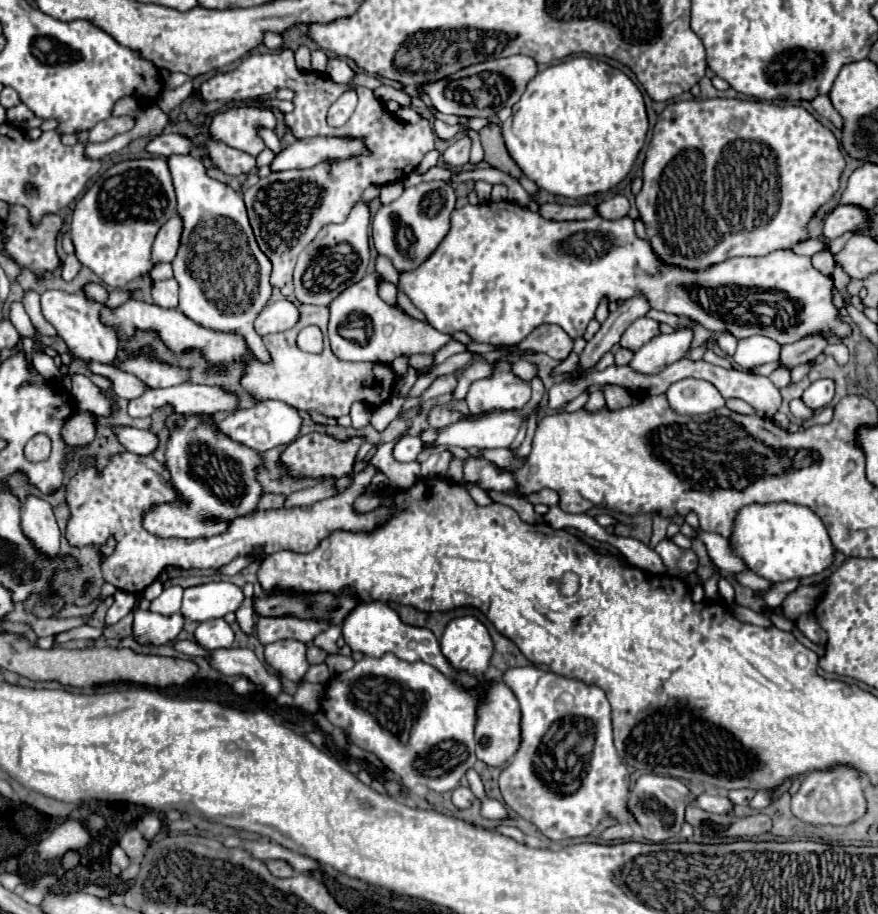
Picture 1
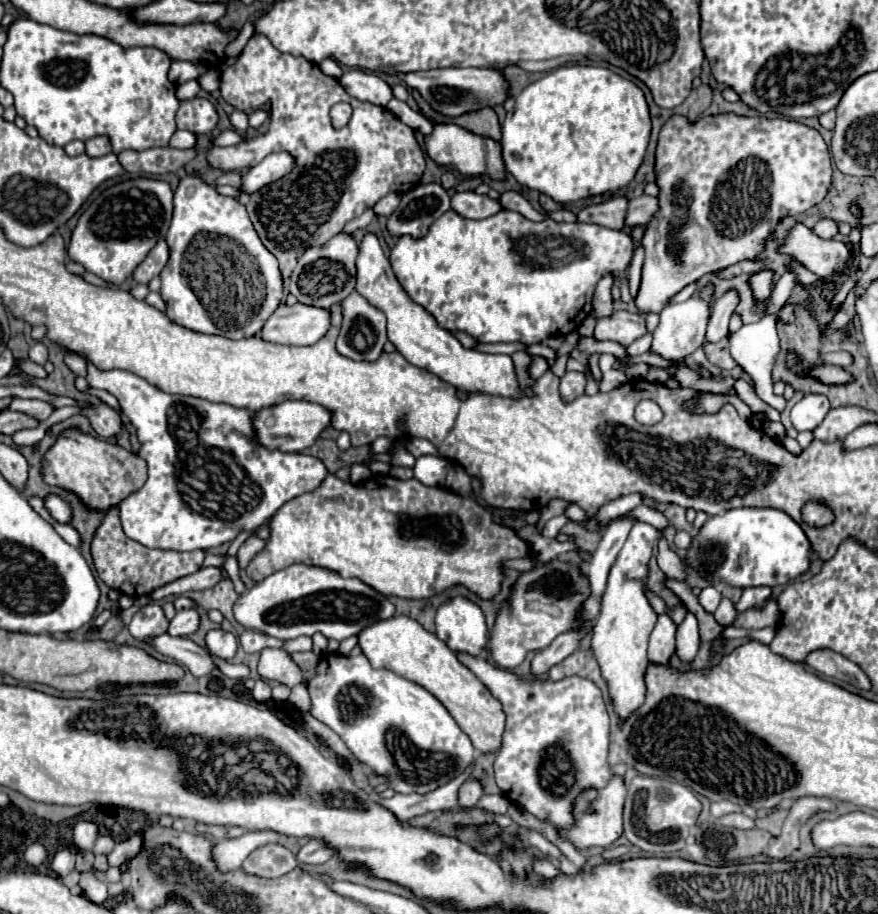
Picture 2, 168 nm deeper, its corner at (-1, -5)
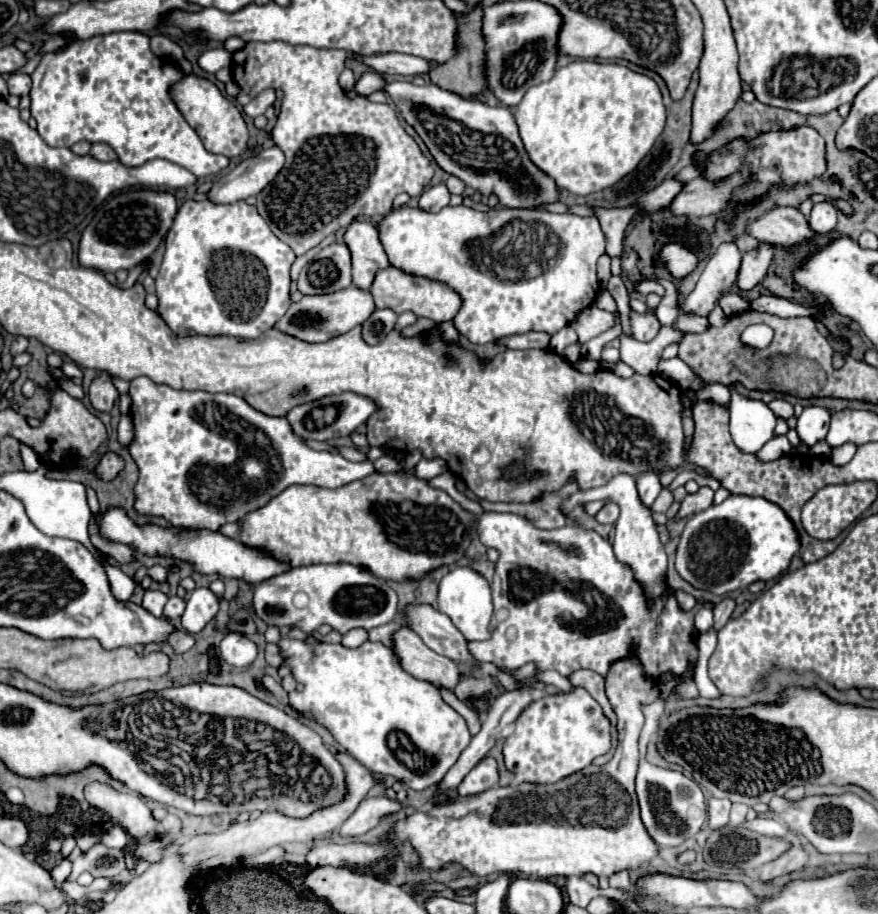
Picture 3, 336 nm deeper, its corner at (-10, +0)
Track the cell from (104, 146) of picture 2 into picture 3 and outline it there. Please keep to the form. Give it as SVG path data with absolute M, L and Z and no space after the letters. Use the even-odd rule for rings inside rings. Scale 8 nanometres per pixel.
M94 143L92 149L90 149L90 155L100 159L100 161L114 161L114 159L118 159L116 151L108 143Z

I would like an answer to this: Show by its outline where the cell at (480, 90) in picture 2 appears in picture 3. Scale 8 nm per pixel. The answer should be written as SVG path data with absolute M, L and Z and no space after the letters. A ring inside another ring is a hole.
M386 53L386 55L372 55L372 57L358 57L366 65L370 65L374 71L382 75L404 75L404 77L414 77L414 75L428 75L432 71L432 63L426 59L406 55L406 53Z

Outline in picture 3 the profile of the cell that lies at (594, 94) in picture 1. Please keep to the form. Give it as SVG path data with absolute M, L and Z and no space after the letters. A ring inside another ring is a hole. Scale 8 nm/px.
M572 61L566 67L556 69L550 81L530 87L514 117L530 161L550 175L560 189L574 195L590 195L612 187L636 169L664 130L666 108L658 85L646 75L634 73L616 63Z

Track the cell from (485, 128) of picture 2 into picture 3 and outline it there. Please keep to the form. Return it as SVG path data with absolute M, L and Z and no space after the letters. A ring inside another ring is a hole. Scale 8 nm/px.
M476 9L472 13L460 15L460 29L458 29L458 55L450 59L448 63L438 65L434 71L430 71L430 81L450 93L456 93L466 99L478 99L484 91L488 91L488 71L486 71L486 47L484 37L480 31L480 19L482 9Z

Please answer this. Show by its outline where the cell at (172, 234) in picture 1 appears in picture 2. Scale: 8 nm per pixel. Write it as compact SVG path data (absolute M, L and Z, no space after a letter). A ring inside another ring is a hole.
M159 240L157 246L147 254L147 258L135 268L133 280L139 284L147 284L153 276L157 276L163 270L163 266L167 264L167 258L169 258L169 248L165 240Z

